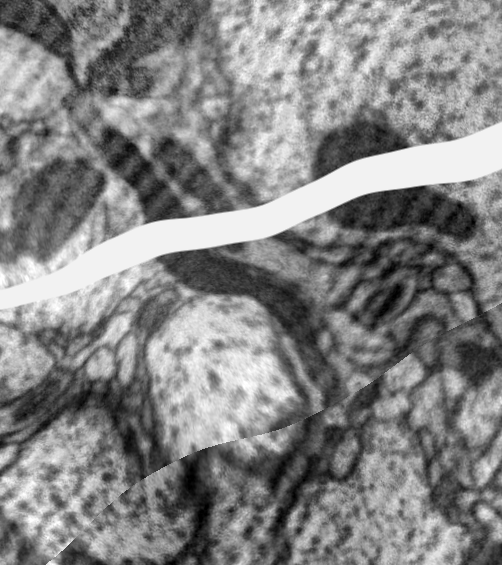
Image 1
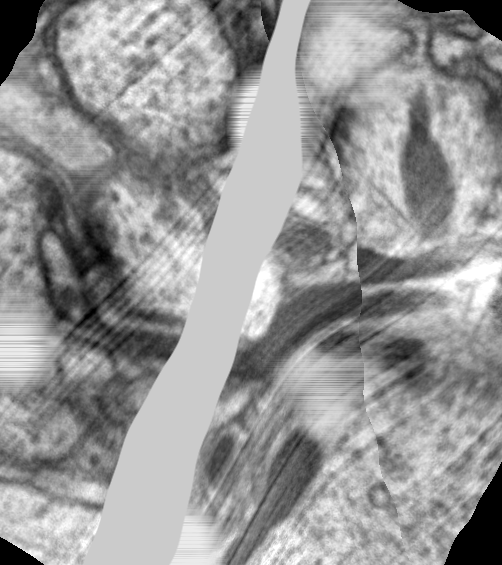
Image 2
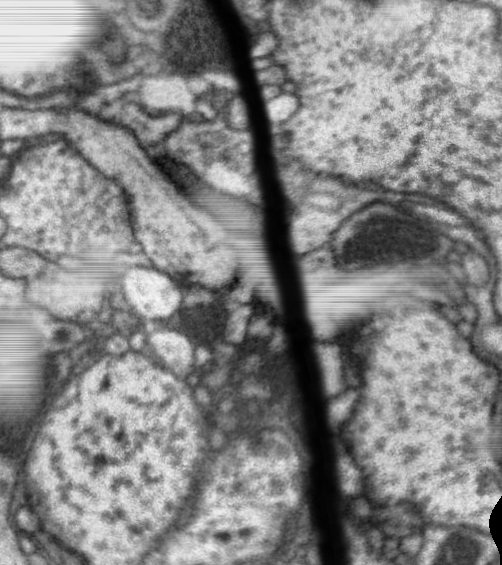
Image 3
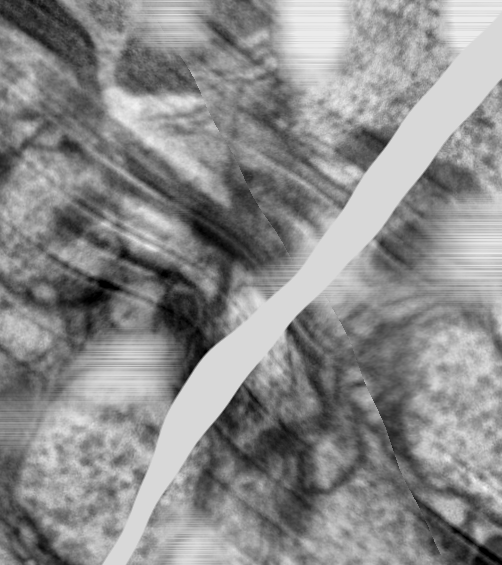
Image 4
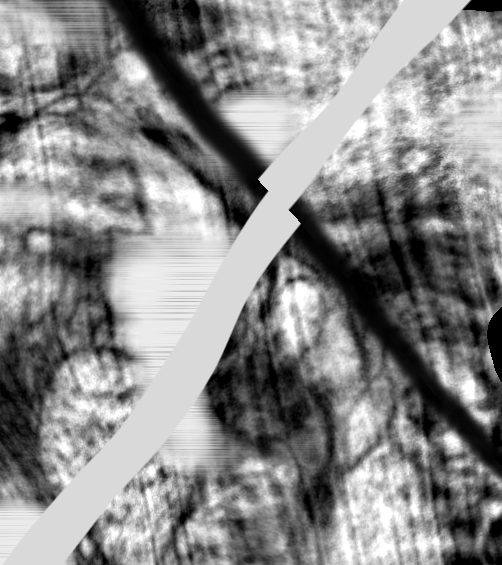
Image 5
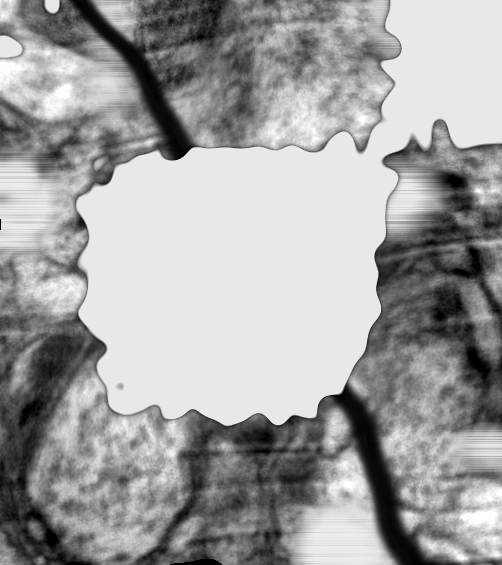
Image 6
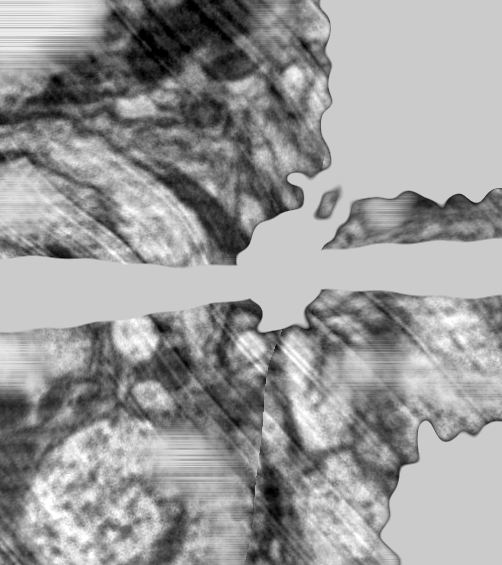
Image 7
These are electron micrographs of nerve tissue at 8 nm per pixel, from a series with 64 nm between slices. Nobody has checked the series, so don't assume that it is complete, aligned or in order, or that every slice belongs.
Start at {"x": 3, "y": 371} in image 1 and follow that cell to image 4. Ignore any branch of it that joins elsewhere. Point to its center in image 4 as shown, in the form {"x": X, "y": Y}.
{"x": 27, "y": 331}

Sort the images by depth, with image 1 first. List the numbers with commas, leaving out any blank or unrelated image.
1, 2, 6, 4, 5, 3, 7

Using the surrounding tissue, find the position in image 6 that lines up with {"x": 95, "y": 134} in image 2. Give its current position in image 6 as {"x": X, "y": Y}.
{"x": 206, "y": 464}

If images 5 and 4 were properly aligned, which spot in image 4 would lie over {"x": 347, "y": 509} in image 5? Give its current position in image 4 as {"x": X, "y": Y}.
{"x": 326, "y": 527}

